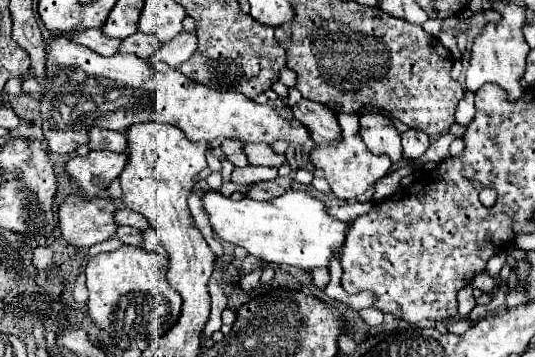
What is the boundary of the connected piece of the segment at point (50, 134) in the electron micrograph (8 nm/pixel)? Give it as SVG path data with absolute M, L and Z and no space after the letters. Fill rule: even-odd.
M50 37L50 45L46 49L46 77L44 77L44 97L42 97L42 129L44 137L56 153L68 153L88 143L88 129L102 117L102 127L112 131L126 131L130 125L144 121L162 121L172 123L184 131L190 141L212 141L212 139L240 139L240 141L264 141L274 143L278 139L294 145L302 145L308 141L310 133L296 119L280 117L270 105L258 105L252 99L236 93L236 91L216 91L198 83L192 83L178 69L172 69L164 63L152 65L146 59L136 55L116 53L112 57L98 55L88 47L82 47L70 39Z

